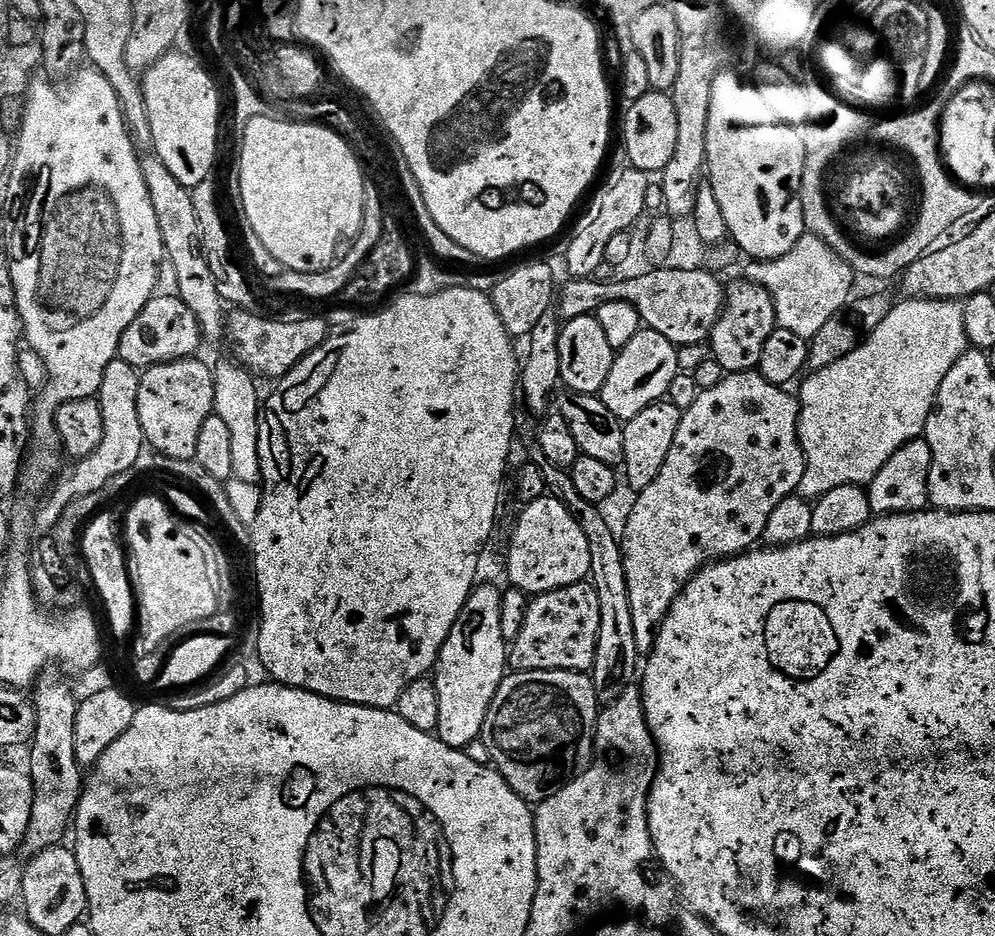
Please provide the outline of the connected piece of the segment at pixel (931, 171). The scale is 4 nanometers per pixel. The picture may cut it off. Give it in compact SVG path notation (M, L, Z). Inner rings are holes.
M812 70L805 71L803 76L806 98L810 98L810 123L803 129L806 142L806 166L800 187L805 229L822 242L829 244L861 277L873 276L876 280L888 280L891 276L899 277L912 263L918 262L933 250L937 243L935 240L944 231L947 233L963 215L976 212L978 208L975 198L972 197L975 195L967 187L958 183L954 169L951 167L948 126L951 103L945 99L940 104L940 113L937 116L934 109L924 108L913 116L900 116L897 120L871 120L864 113L867 111L845 102L831 91L828 93L820 85L821 77L817 76L812 73ZM868 139L877 140L880 144L889 144L892 148L901 148L906 152L916 163L916 168L920 171L920 184L924 187L924 205L920 208L920 217L916 220L916 226L909 227L895 243L888 246L893 248L885 247L880 250L885 252L880 252L877 256L872 252L863 252L862 249L855 248L851 244L853 241L849 233L842 227L837 213L836 216L832 213L832 208L828 205L828 196L824 193L824 175L827 174L832 159L842 155L855 140ZM944 208L948 208L948 216L944 216Z

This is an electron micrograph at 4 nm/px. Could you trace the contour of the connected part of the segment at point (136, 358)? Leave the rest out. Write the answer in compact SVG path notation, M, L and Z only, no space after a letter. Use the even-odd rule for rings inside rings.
M171 295L153 296L150 302L146 302L142 314L138 314L138 318L126 326L126 334L122 334L118 353L122 362L130 362L130 366L147 370L170 362L190 360L199 353L196 351L200 348L202 333L198 318L194 318L194 310L190 310L190 306L186 306L179 295Z

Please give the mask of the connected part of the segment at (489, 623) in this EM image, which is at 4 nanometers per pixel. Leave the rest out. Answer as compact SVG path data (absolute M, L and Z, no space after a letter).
M483 584L473 588L466 606L462 606L458 622L454 622L440 651L440 658L434 665L434 679L438 690L438 726L435 735L439 736L442 742L446 742L446 746L461 750L468 749L476 740L481 739L490 702L494 702L494 694L498 694L498 686L510 668L510 644L502 634L502 592L492 584Z

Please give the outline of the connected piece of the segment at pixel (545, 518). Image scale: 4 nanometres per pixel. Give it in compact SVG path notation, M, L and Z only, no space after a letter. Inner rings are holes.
M550 495L538 498L538 502L523 505L512 541L508 544L508 576L511 587L529 594L553 592L566 586L585 583L589 579L590 542L582 534L582 526L570 514L562 502Z

